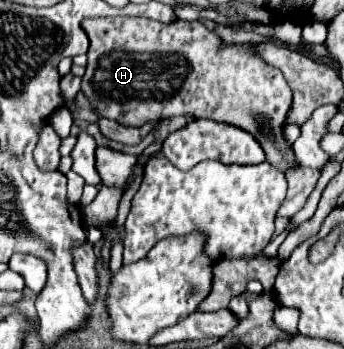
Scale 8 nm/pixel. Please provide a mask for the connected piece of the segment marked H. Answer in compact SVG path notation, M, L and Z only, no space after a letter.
M114 16L82 22L88 38L88 66L82 76L82 92L90 98L92 106L106 118L122 122L122 126L144 126L154 120L172 118L178 114L192 114L194 118L208 118L216 122L234 124L248 130L266 152L270 164L278 170L296 166L292 150L284 144L282 126L286 112L292 104L292 90L284 74L266 64L262 58L250 52L250 44L230 46L220 52L220 38L210 32L200 20L176 20L166 26L142 16Z

